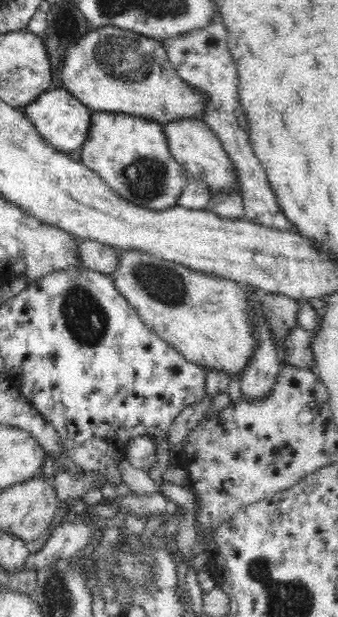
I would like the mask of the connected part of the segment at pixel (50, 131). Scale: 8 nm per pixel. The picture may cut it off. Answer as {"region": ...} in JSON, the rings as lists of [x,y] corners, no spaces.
{"region":[[[52,88],[41,92],[30,104],[23,109],[23,113],[32,121],[39,135],[56,150],[70,153],[82,148],[89,129],[92,110],[84,106],[66,89]]]}

